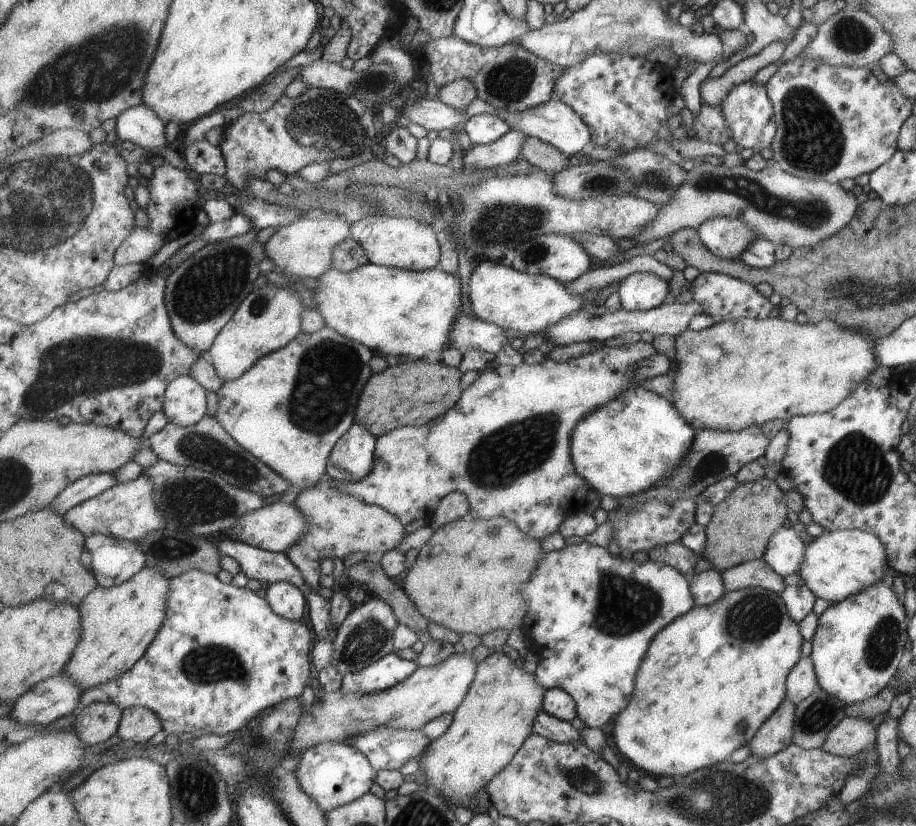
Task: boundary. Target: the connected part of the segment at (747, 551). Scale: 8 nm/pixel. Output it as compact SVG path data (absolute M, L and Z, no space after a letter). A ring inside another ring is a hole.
M767 478L737 483L719 504L712 506L711 518L703 526L706 539L700 557L707 560L711 569L719 574L739 563L762 558L770 536L786 518L784 494L774 480Z

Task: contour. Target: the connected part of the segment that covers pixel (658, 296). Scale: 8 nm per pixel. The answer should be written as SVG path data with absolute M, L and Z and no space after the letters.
M636 272L620 283L618 294L621 308L628 311L646 311L663 302L668 282L653 273Z

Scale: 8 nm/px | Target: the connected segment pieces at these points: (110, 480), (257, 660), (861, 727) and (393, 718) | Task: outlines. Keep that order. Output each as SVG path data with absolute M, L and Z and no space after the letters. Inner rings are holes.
M93 473L84 476L82 479L67 485L67 488L52 500L50 509L64 517L72 508L117 484L114 473Z
M193 569L170 579L167 616L146 655L117 680L94 686L82 694L78 710L93 703L115 703L123 710L139 705L159 715L168 734L226 735L239 731L256 716L281 701L301 696L313 675L313 632L303 622L279 616L267 599L249 588L224 583L218 575Z
M845 716L824 736L820 747L838 757L851 757L861 750L869 749L871 761L875 758L876 736L877 729L869 722Z
M456 652L441 664L419 667L409 678L385 691L370 695L326 691L302 714L290 744L289 758L324 742L347 743L351 737L375 729L422 729L438 716L454 713L463 704L477 670L478 664L471 657L471 652Z

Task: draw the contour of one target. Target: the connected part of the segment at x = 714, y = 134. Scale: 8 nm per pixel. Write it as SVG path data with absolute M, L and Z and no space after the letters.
M701 102L699 110L693 114L692 118L691 129L694 131L694 137L688 138L691 144L695 141L703 141L707 144L722 145L732 138L719 105L710 106Z

